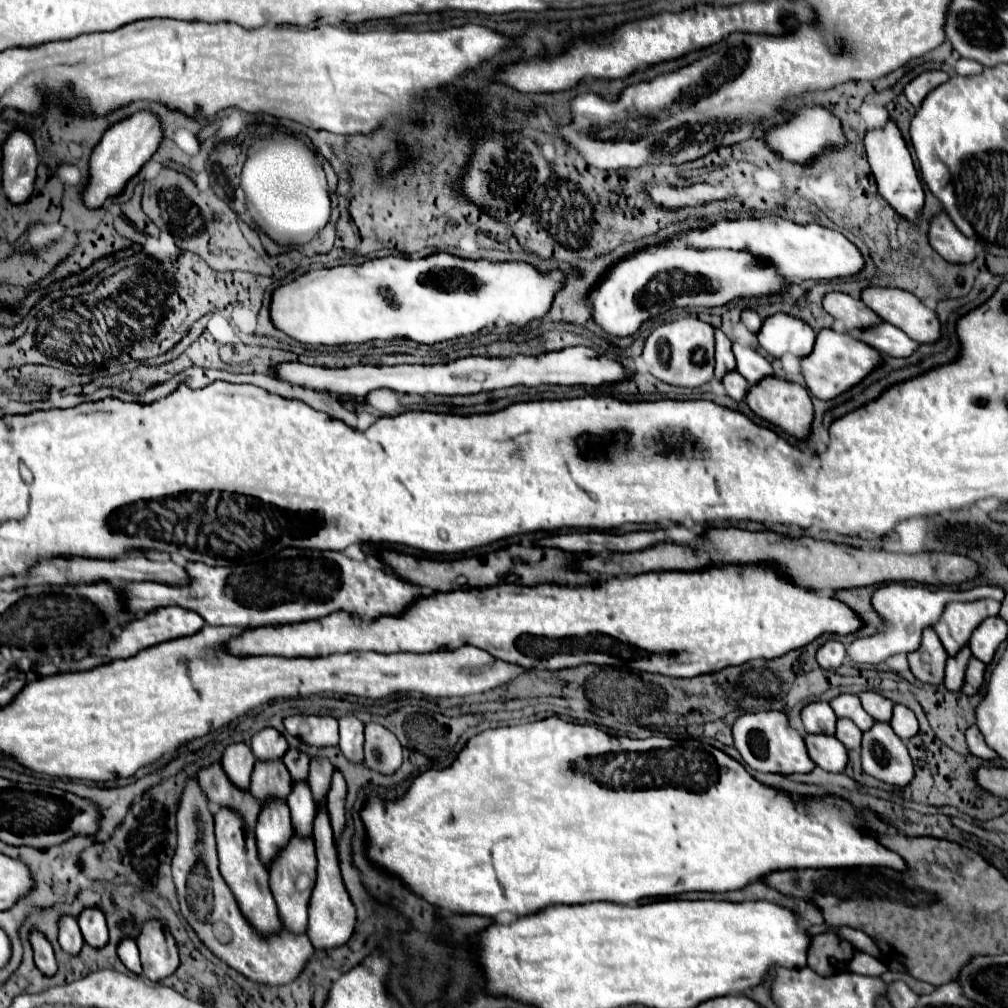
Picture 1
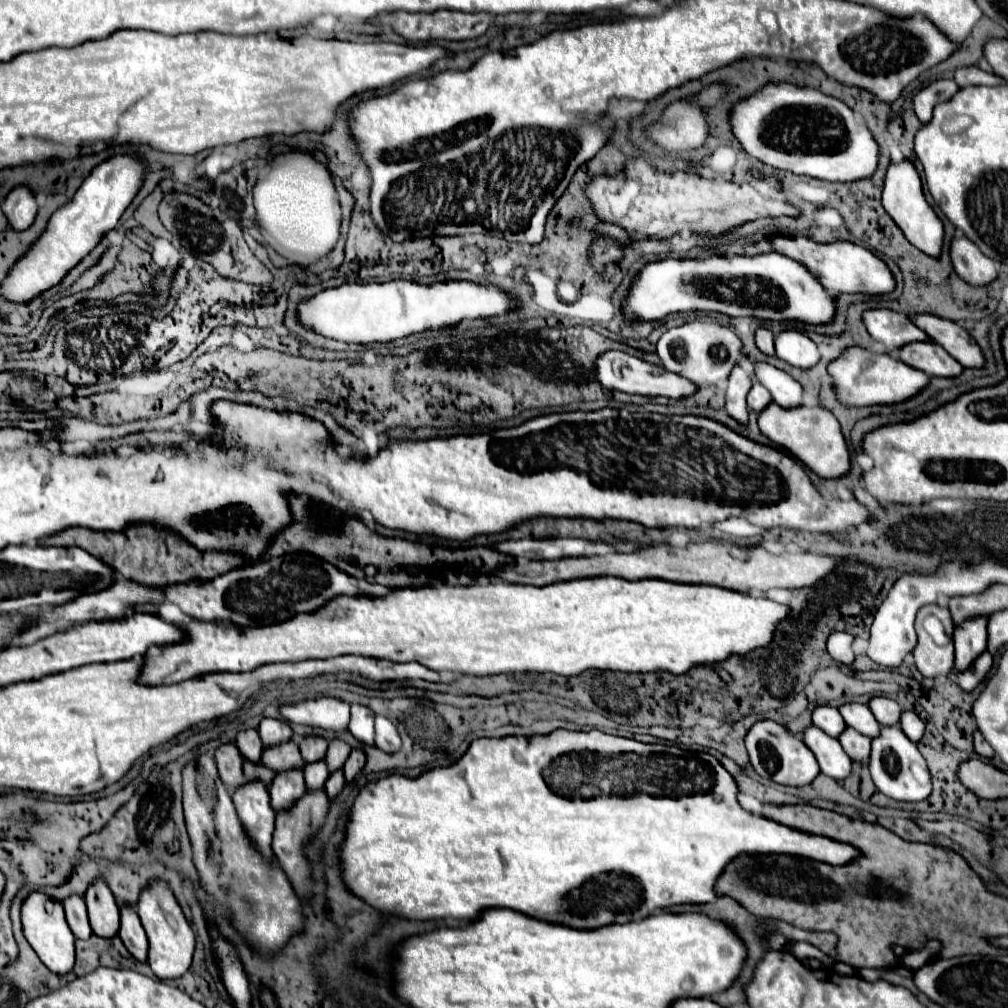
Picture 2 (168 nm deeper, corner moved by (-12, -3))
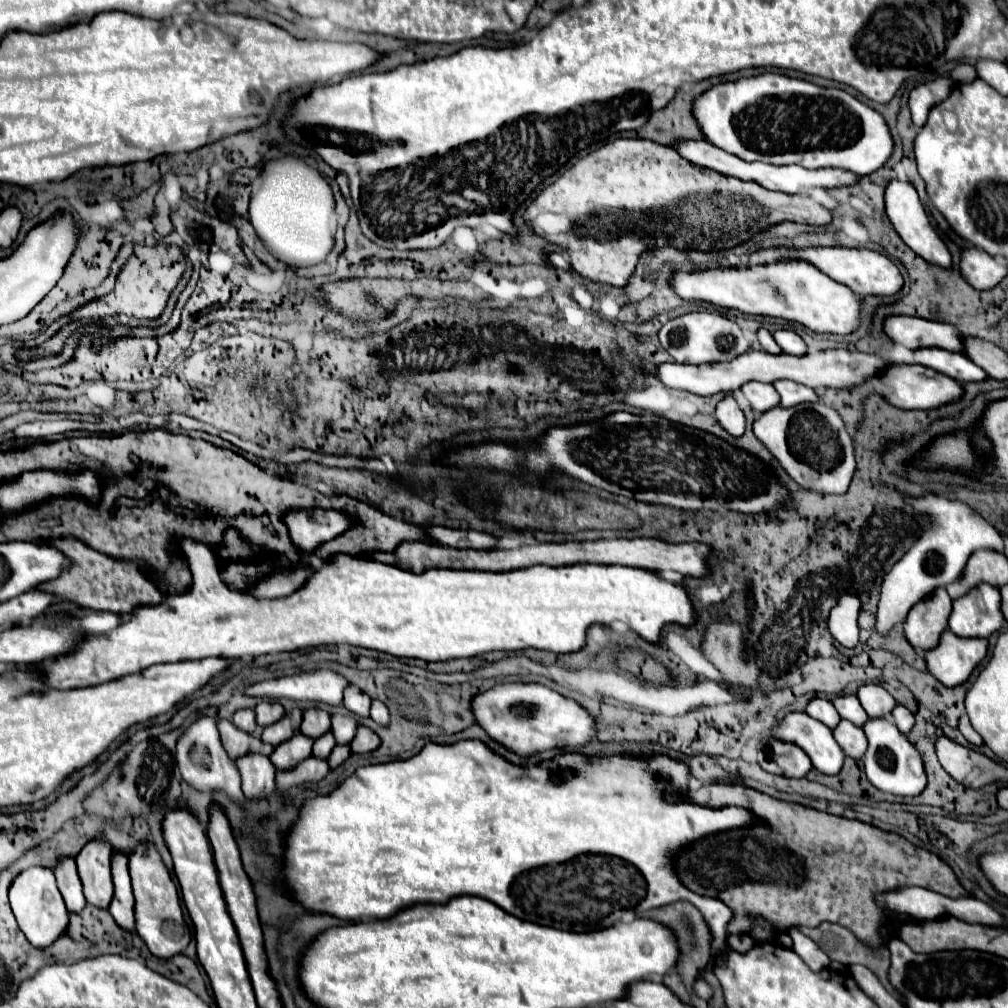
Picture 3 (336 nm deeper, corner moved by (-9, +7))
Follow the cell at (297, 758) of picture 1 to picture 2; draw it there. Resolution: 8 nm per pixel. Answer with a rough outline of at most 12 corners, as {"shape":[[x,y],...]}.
{"shape":[[304,736],[300,752],[304,762],[318,762],[326,756],[328,740]]}

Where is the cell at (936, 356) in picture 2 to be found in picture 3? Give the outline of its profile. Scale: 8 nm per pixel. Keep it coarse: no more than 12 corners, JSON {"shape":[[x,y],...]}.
{"shape":[[919,348],[913,362],[957,382],[977,382],[987,374],[965,354]]}

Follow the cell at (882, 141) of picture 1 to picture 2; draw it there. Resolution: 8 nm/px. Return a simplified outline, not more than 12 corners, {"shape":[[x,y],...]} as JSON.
{"shape":[[890,164],[882,206],[906,240],[940,258],[944,230],[916,168]]}

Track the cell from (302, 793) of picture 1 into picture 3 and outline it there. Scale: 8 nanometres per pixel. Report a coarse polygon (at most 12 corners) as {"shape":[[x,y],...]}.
{"shape":[[331,732],[313,744],[313,756],[327,758],[335,746]]}

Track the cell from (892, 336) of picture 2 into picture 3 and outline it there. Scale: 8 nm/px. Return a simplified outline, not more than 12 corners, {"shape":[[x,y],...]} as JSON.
{"shape":[[887,316],[885,334],[911,350],[963,352],[953,324]]}

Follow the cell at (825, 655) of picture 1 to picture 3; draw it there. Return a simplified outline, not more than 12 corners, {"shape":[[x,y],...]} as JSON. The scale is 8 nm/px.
{"shape":[[845,594],[831,610],[829,632],[841,646],[859,640],[859,598]]}

